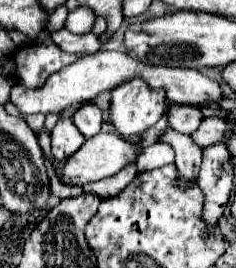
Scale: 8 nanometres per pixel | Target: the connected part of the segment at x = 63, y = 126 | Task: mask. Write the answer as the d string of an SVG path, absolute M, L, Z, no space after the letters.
M60 118L56 122L50 138L52 138L52 156L54 158L70 156L70 152L78 150L78 146L82 146L82 142L86 140L70 118Z

